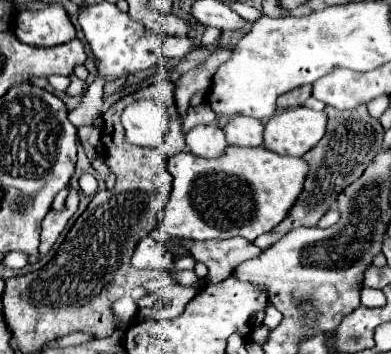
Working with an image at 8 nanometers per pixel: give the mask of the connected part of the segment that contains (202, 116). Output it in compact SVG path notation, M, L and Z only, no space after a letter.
M208 103L190 107L186 119L182 121L182 133L188 133L196 125L210 125L210 123L214 123L214 119L216 119L216 113L212 111L212 107Z

